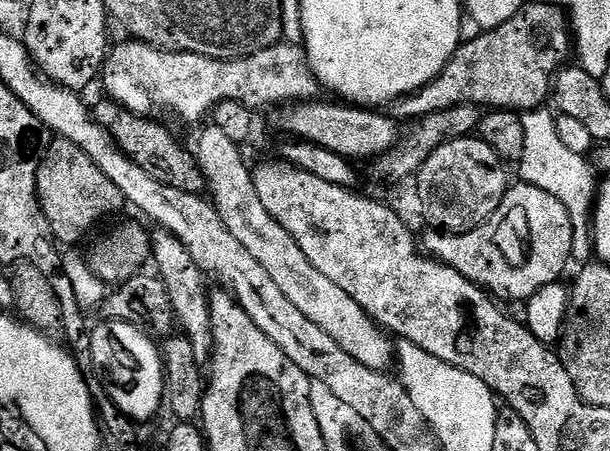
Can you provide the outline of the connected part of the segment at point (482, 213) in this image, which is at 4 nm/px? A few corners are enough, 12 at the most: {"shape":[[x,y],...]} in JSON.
{"shape":[[480,136],[443,143],[417,172],[432,228],[466,233],[511,180]]}

